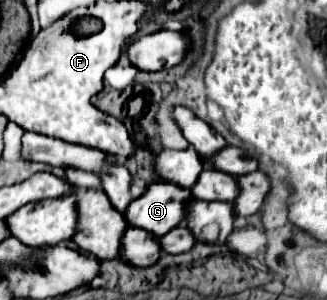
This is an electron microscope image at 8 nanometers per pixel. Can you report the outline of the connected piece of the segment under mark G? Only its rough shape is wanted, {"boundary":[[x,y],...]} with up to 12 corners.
{"boundary":[[148,184],[122,214],[128,226],[164,236],[184,220],[190,190]]}

